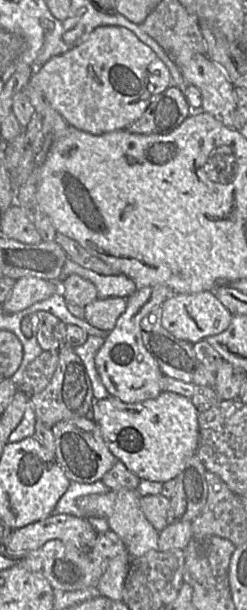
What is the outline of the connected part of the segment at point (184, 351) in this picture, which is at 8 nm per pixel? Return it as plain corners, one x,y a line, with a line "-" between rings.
162,306
153,308
141,321
141,335
143,343
157,362
161,372
165,376
169,376
187,383
197,385
206,385
213,387
216,380
216,372
205,367
200,362
194,352
194,344
176,338
167,331
161,322

